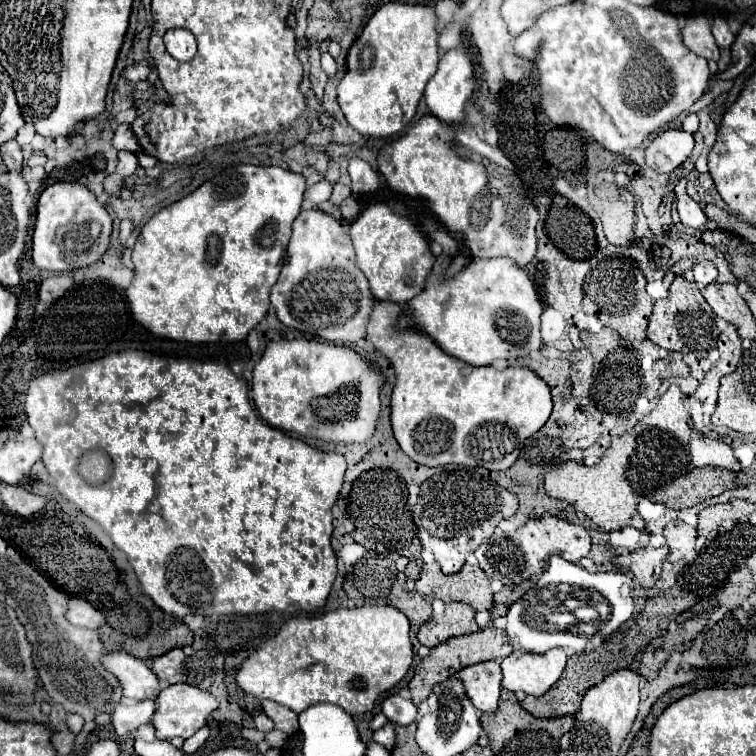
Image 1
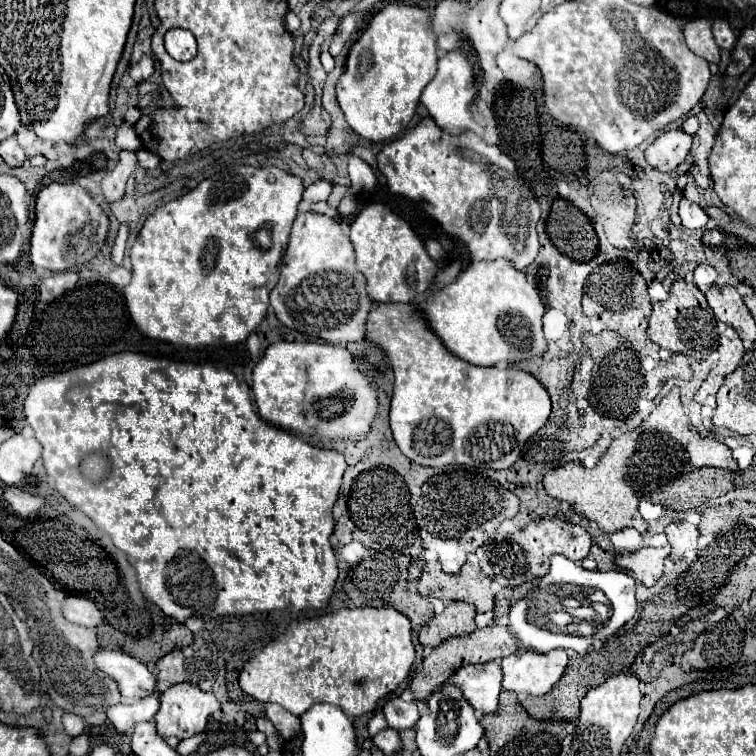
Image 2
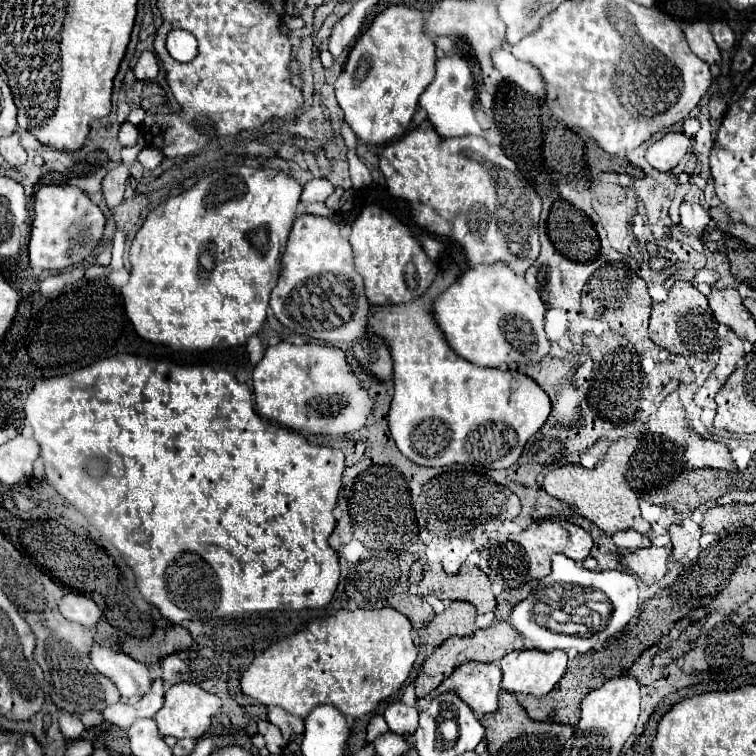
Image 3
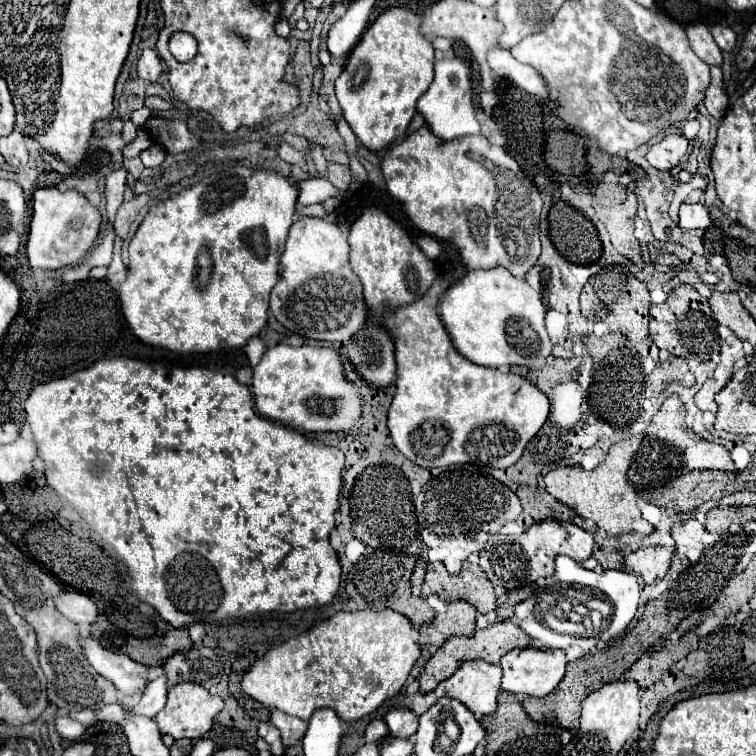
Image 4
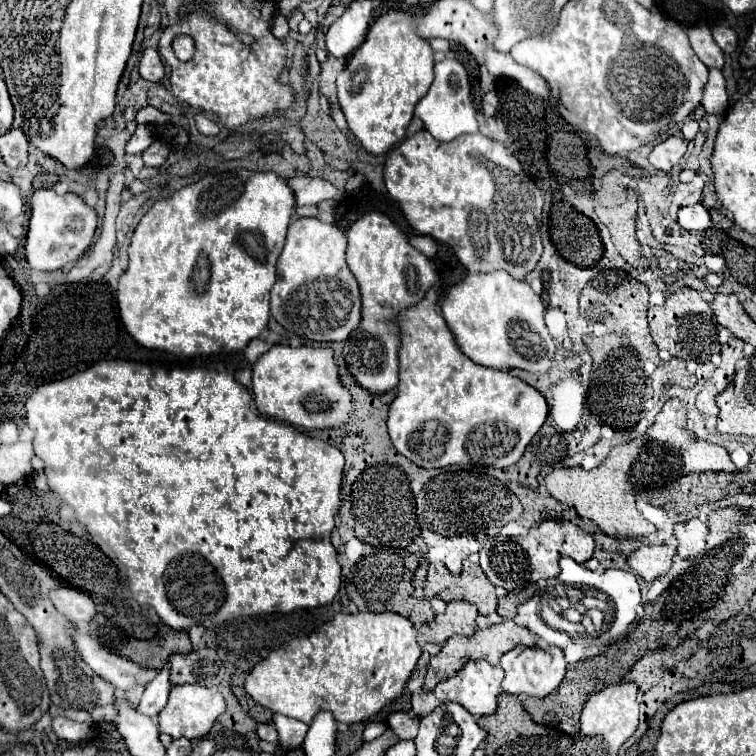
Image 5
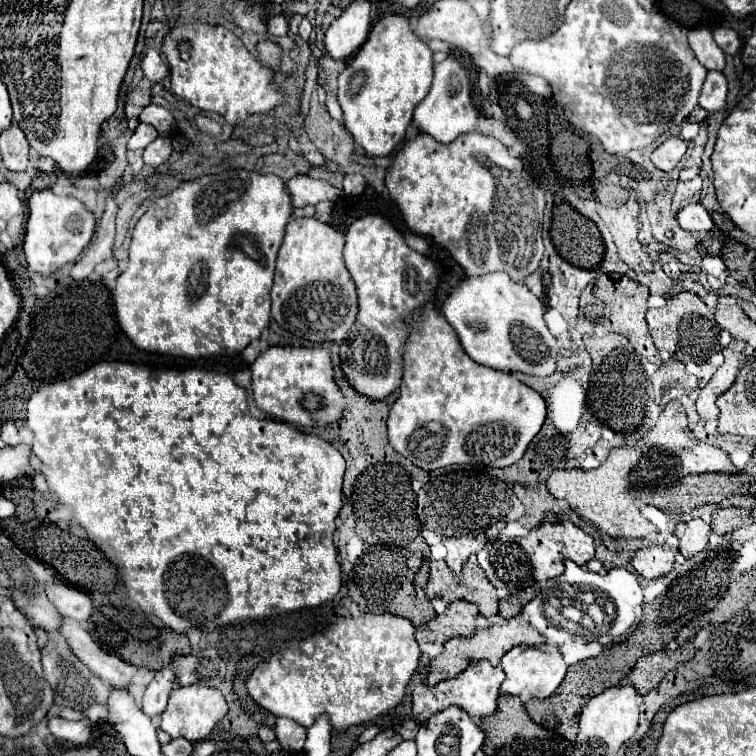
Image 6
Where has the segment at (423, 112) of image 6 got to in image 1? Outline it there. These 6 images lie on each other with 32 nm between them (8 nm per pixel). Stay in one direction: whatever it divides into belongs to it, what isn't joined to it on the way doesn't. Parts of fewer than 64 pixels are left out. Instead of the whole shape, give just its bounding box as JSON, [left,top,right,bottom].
[424,48,480,134]

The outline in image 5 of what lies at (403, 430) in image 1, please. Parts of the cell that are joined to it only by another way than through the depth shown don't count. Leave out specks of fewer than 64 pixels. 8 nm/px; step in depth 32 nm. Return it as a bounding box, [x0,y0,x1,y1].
[388,284,548,468]

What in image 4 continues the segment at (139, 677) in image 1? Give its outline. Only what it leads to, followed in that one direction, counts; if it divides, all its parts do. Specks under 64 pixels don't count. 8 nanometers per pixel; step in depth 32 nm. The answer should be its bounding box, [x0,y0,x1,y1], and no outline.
[82,636,148,694]

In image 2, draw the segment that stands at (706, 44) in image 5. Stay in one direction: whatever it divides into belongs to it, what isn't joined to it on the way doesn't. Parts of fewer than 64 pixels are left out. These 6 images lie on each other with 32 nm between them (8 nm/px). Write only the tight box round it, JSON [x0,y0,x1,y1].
[684,18,720,62]

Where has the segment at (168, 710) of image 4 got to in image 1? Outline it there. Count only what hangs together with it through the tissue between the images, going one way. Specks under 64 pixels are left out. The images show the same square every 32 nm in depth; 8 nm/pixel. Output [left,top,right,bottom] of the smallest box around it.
[152,684,218,740]

